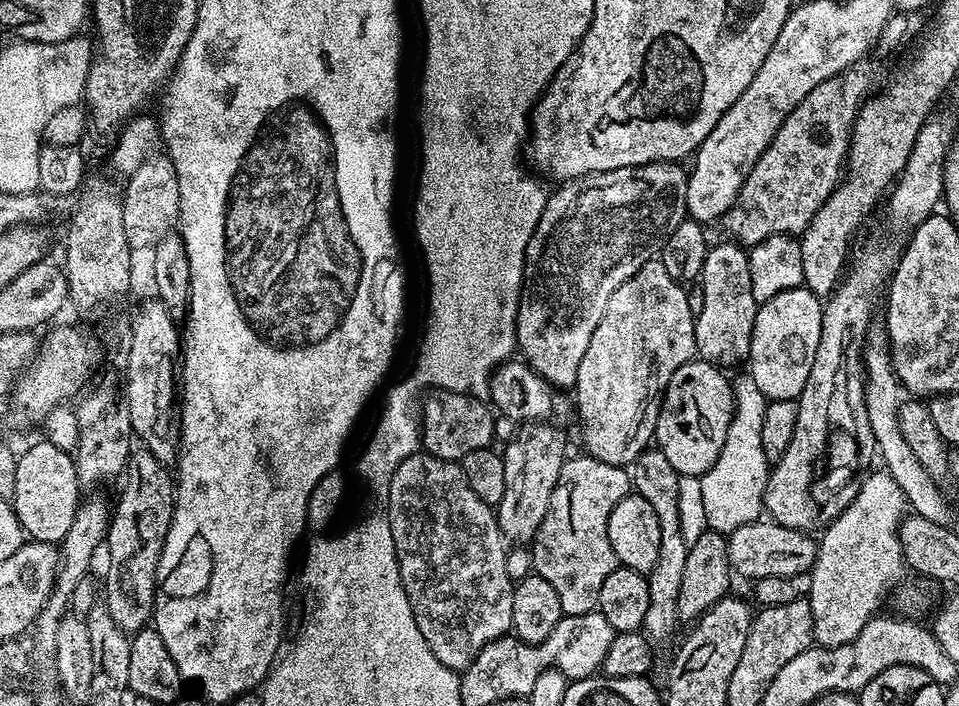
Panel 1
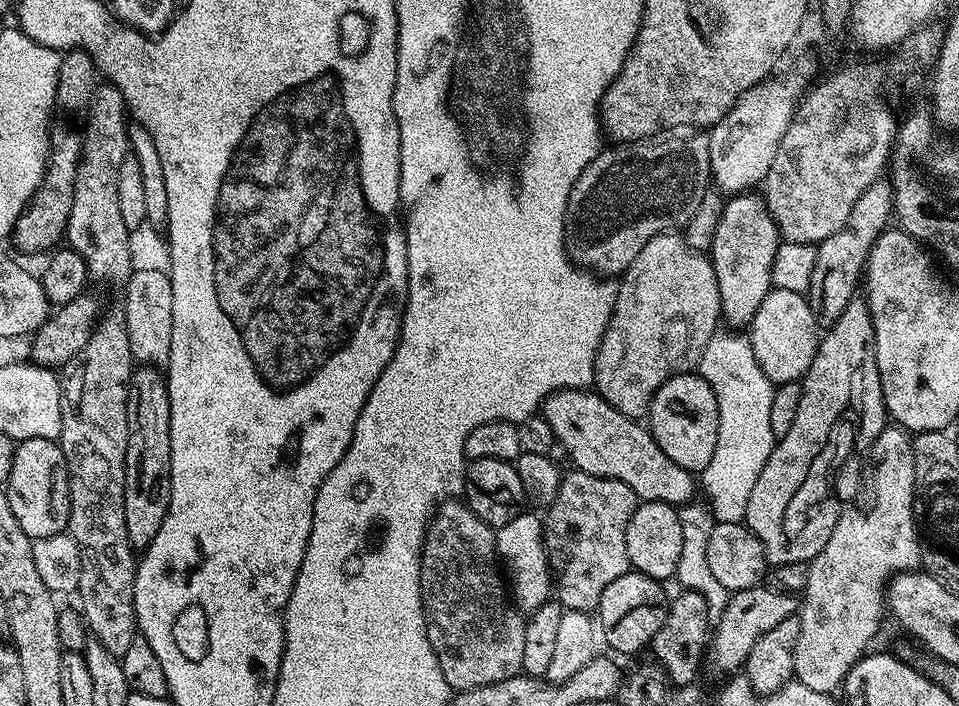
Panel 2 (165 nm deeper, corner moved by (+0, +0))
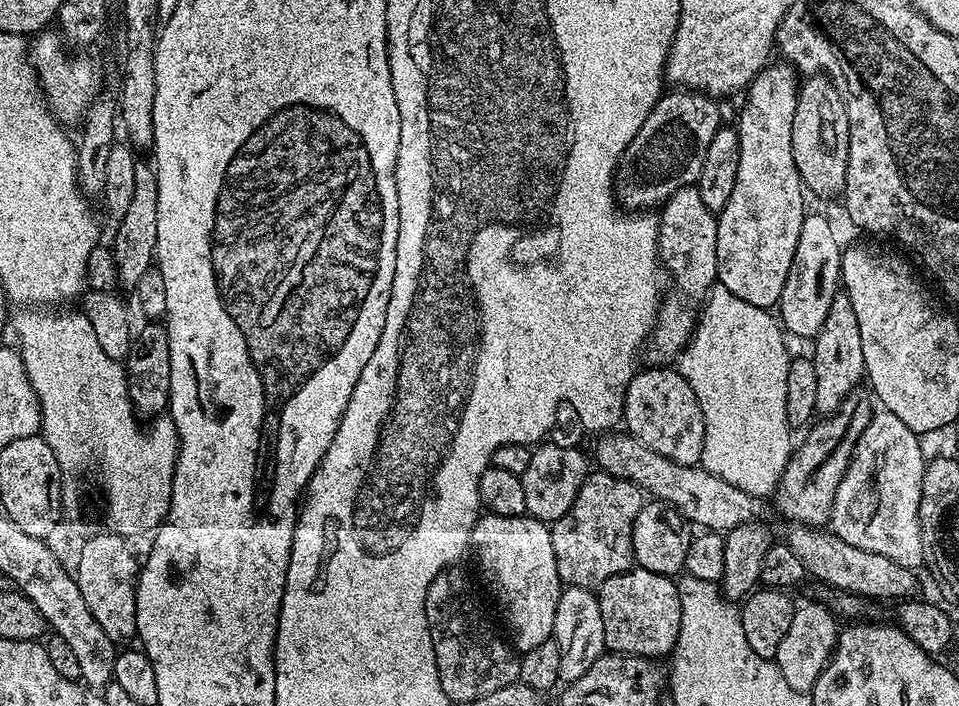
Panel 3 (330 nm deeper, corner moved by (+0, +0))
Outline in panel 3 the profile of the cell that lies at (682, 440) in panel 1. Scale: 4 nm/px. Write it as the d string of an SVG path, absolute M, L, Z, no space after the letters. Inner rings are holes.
M648 367L652 368L637 371L628 383L624 395L623 427L629 436L638 438L642 446L658 455L670 458L676 464L699 465L704 445L704 419L702 406L698 406L698 398L694 390L690 390L690 382L686 382L675 367Z

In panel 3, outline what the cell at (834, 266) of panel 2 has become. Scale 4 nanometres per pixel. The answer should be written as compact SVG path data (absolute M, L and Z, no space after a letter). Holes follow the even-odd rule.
M837 292L834 302L830 302L830 314L826 314L826 322L822 322L822 330L818 330L814 338L813 344L816 345L810 351L810 359L818 374L816 411L821 417L830 416L839 410L846 397L861 387L866 376L862 358L862 333L858 331L858 318L854 315L857 301L848 297L846 292Z

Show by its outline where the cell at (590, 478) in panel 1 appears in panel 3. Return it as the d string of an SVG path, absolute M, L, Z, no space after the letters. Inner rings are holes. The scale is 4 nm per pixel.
M589 471L566 514L550 524L554 542L554 562L565 585L573 588L599 590L610 578L629 572L634 566L632 558L632 527L634 518L644 509L645 493L634 482L612 476L609 472Z

